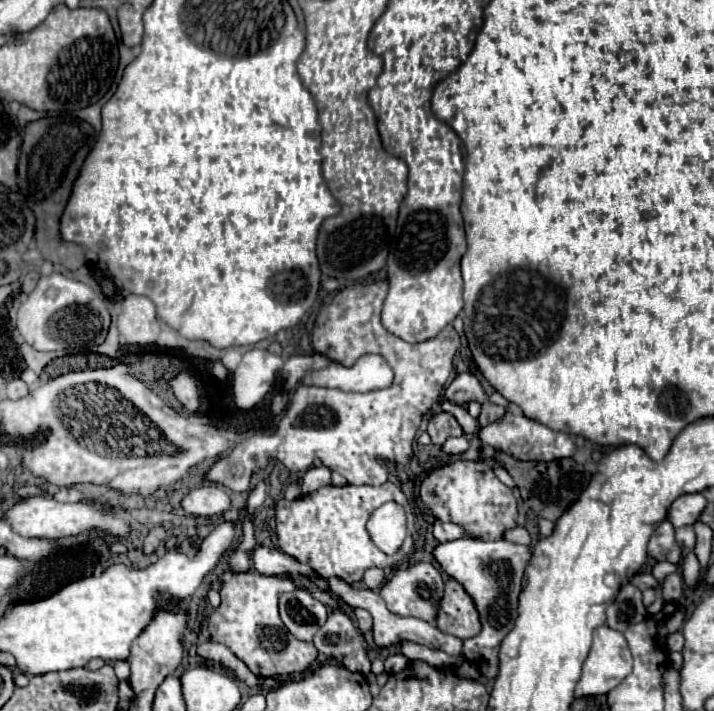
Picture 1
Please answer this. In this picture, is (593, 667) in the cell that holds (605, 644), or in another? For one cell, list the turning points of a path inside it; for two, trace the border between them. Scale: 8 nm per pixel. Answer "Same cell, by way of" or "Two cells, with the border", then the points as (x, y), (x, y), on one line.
Same cell, by way of (604, 656)

